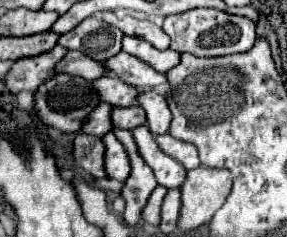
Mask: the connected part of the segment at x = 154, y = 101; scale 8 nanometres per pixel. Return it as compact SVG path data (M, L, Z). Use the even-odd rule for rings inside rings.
M154 89L142 91L136 97L136 103L146 111L146 123L152 135L166 133L170 127L170 109L162 95L158 95Z

